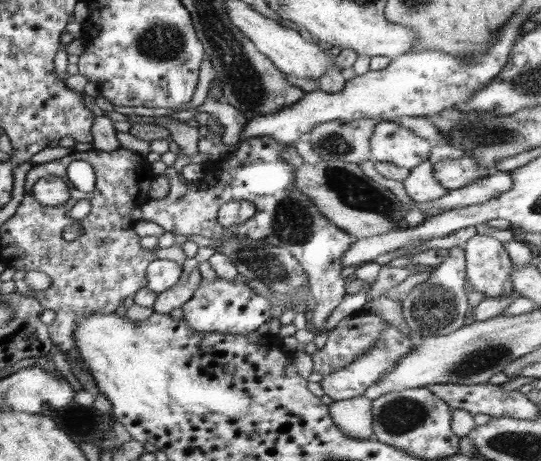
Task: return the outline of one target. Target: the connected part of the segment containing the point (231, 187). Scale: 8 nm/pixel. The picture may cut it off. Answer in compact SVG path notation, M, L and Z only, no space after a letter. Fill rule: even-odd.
M268 136L255 138L244 141L240 147L225 150L230 156L228 161L212 163L210 173L205 173L199 181L185 182L178 178L176 169L168 167L163 172L169 181L168 195L159 200L149 198L133 209L132 221L156 223L174 235L201 235L216 239L234 234L240 239L249 237L287 249L309 275L309 293L316 301L316 308L307 311L308 326L318 334L333 309L347 294L344 290L347 283L342 277L343 256L358 239L330 223L310 197L297 189L294 167L280 157L280 152L289 145L276 143ZM241 199L254 202L258 213L242 225L220 225L217 218L220 209L225 204Z

